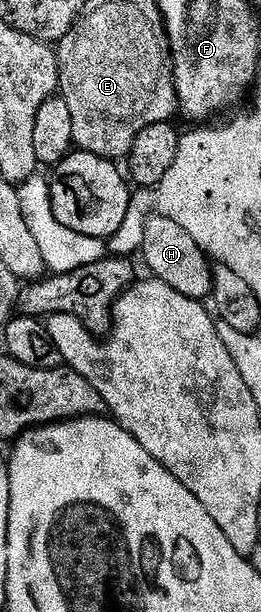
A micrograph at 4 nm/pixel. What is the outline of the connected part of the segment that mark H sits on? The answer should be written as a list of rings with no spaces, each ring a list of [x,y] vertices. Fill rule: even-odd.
[[[151,214],[142,228],[140,228],[140,248],[142,259],[153,278],[164,285],[172,285],[176,293],[184,293],[184,297],[205,300],[210,293],[210,277],[212,265],[206,252],[176,225],[176,221],[168,221],[168,217]]]

